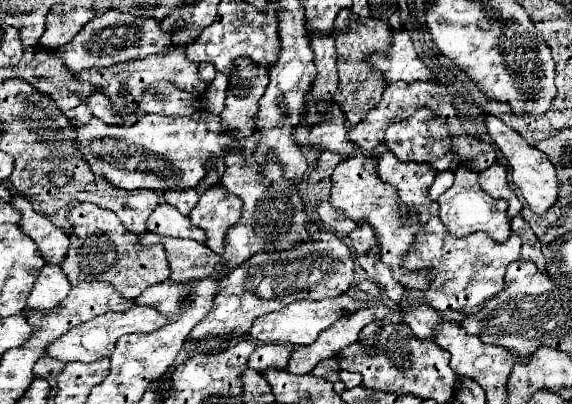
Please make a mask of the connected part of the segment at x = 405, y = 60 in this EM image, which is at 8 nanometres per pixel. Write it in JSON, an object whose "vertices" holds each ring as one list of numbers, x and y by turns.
{"vertices":[[406,30,394,32,392,38,392,48,390,52,376,52,370,54,368,58,374,62,374,66,384,74,386,82,396,82,396,80,404,80,404,82,414,82,414,80,434,80,432,72,422,64,422,60,418,58,412,40,408,36]]}

